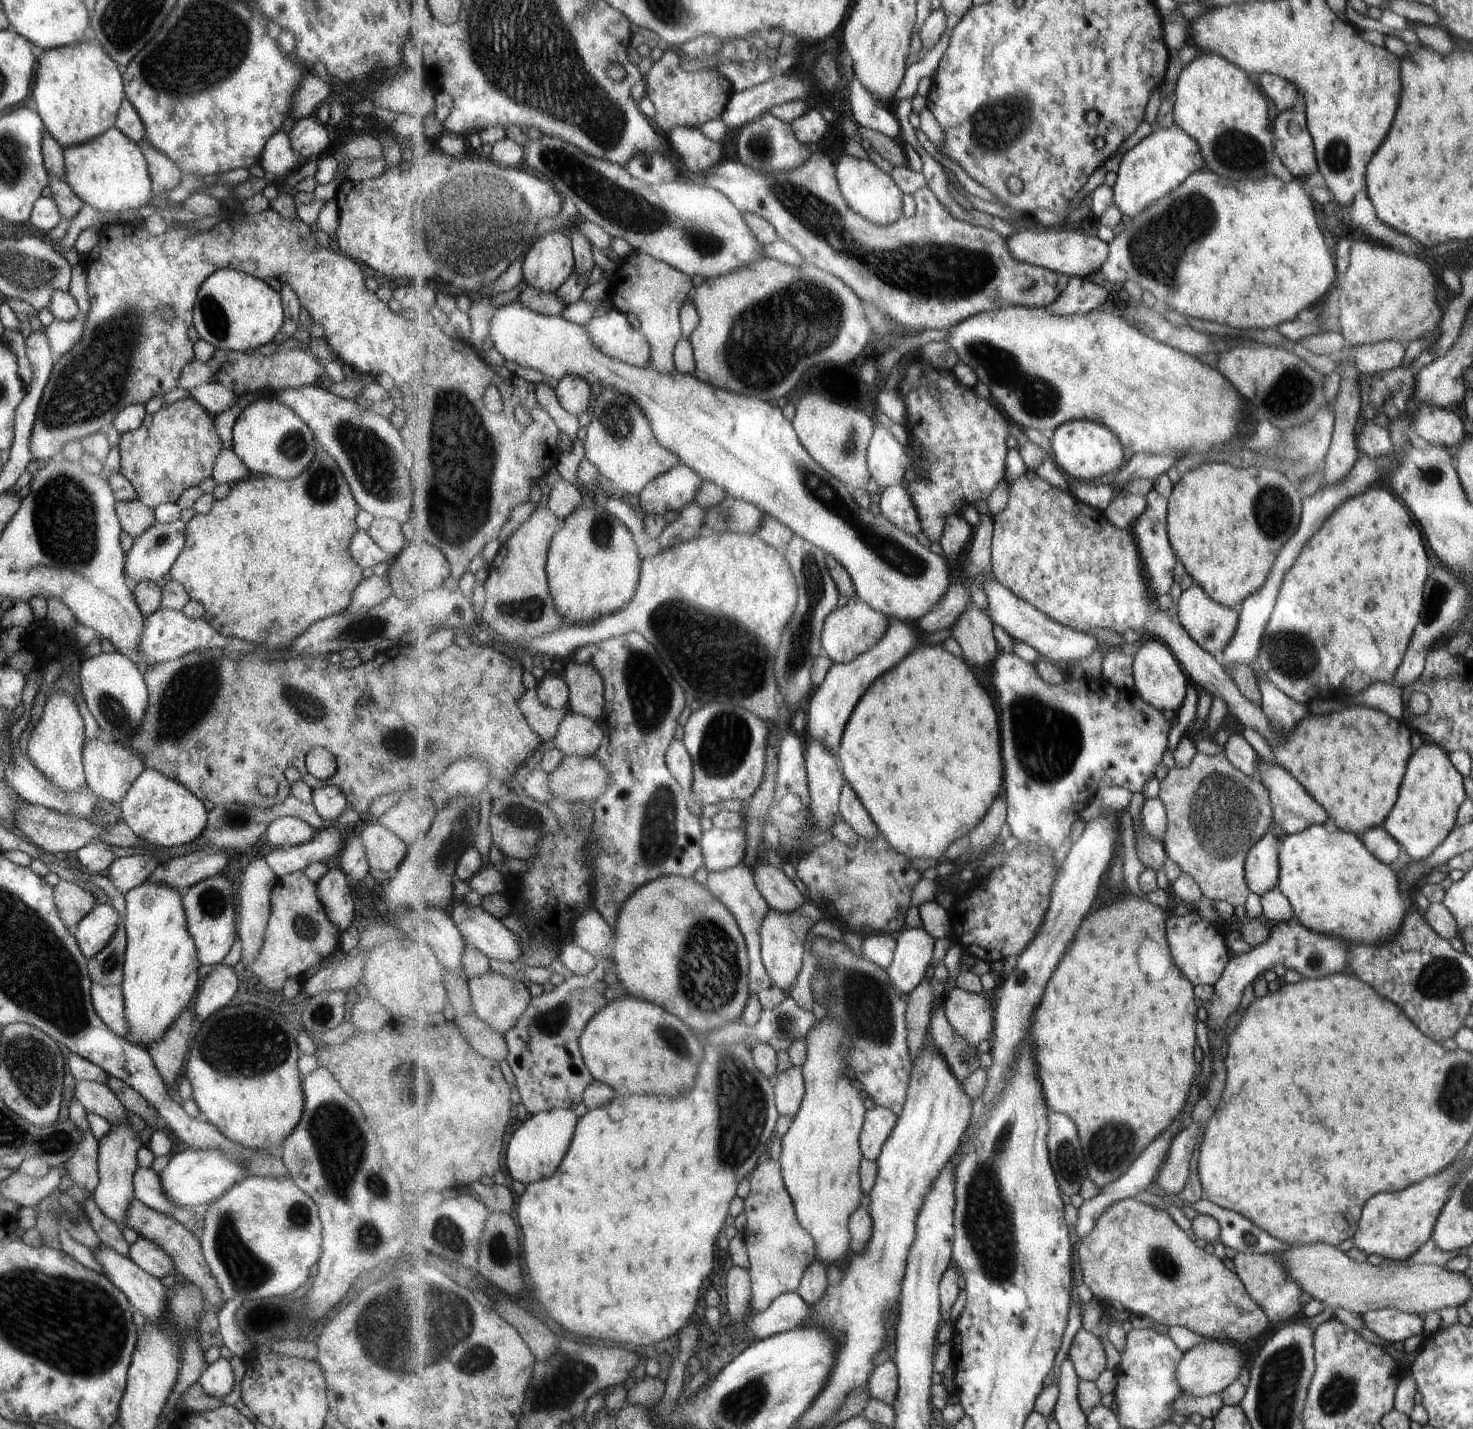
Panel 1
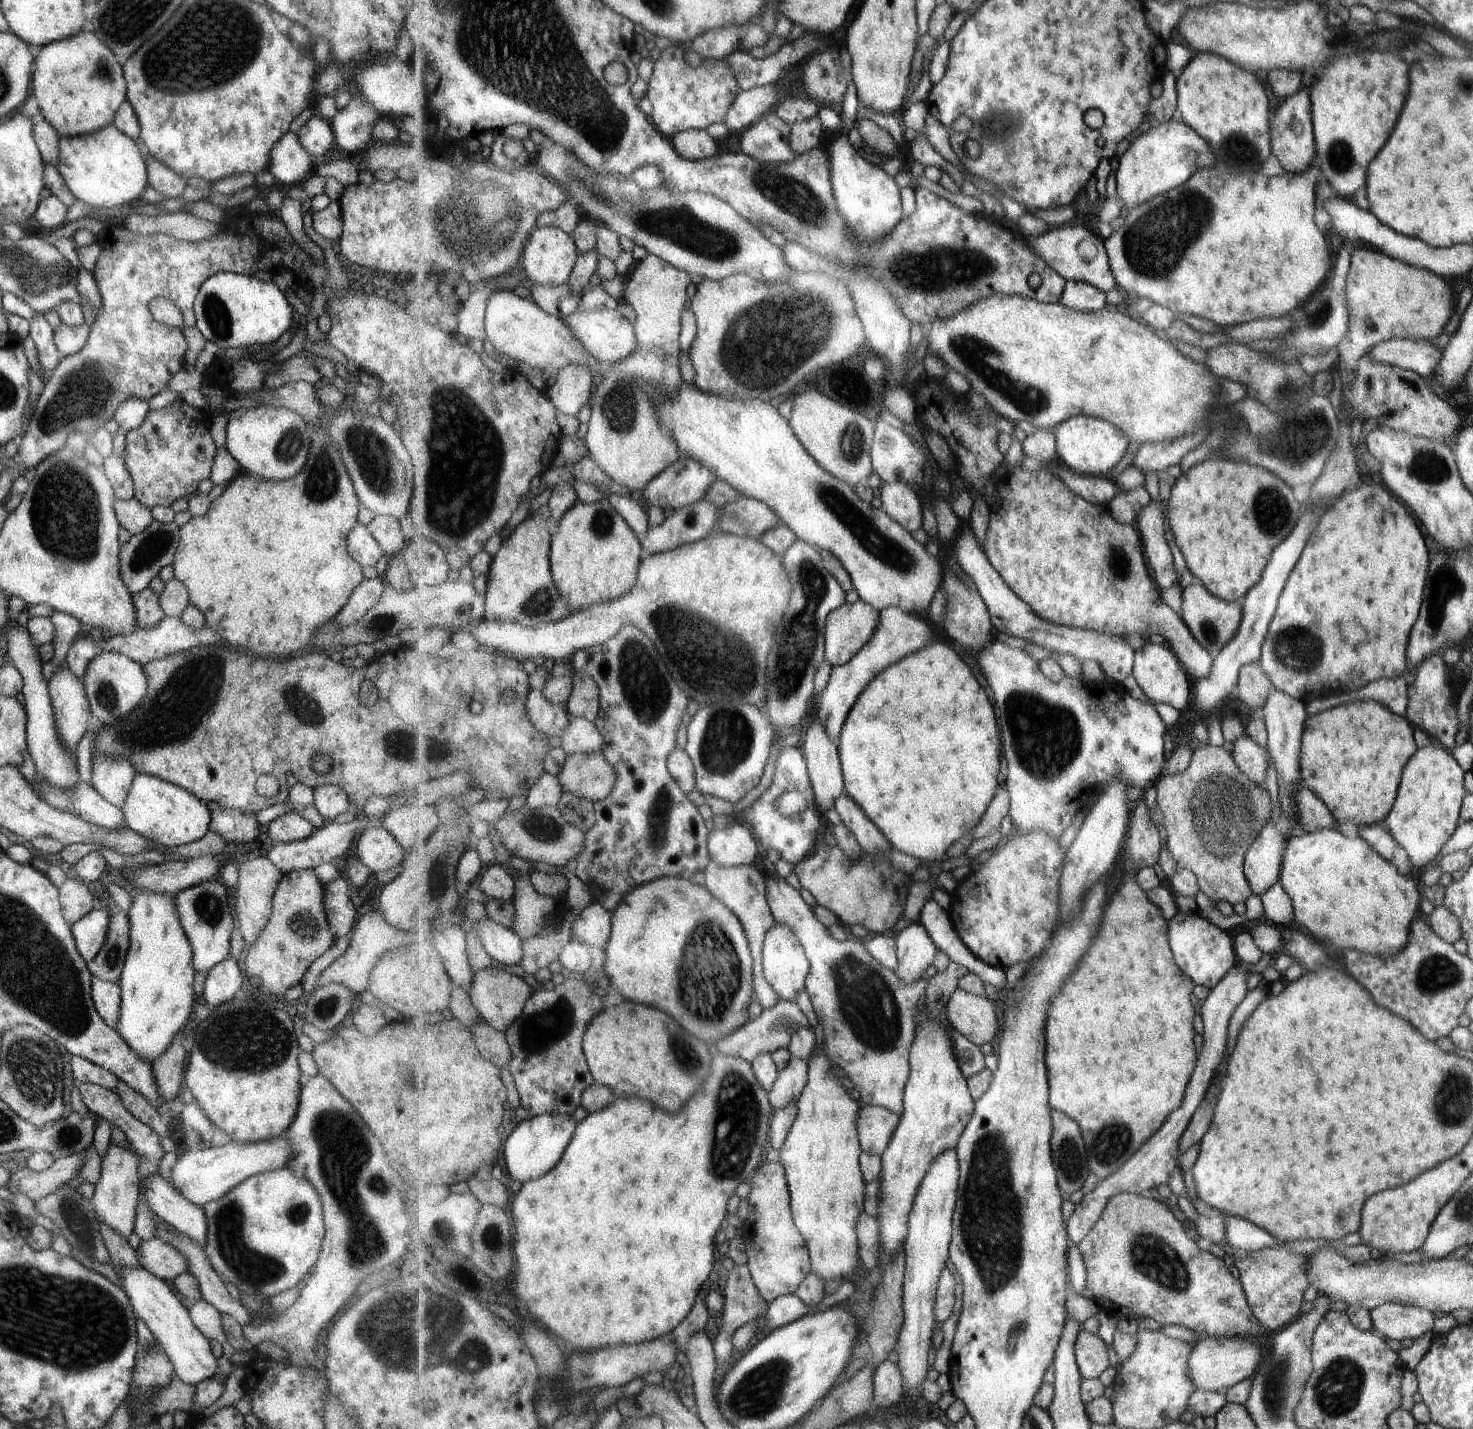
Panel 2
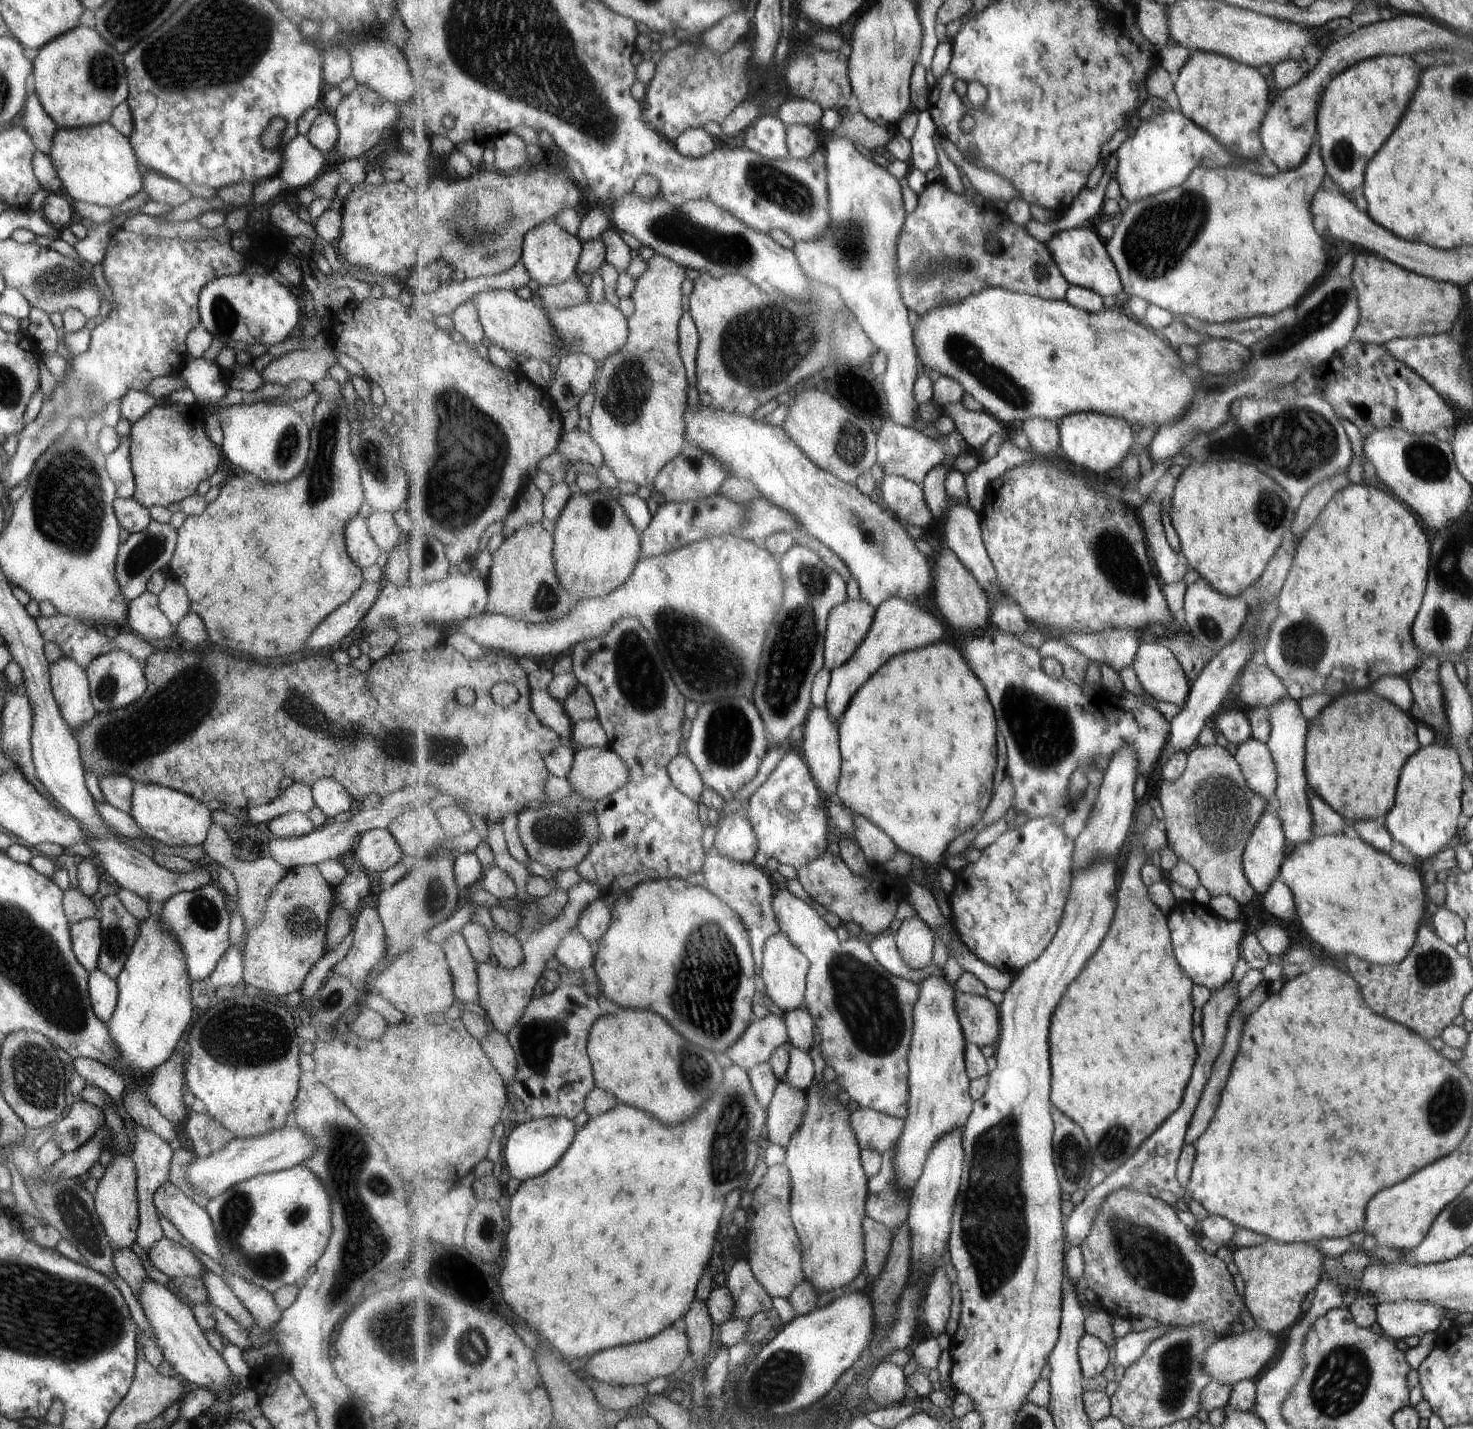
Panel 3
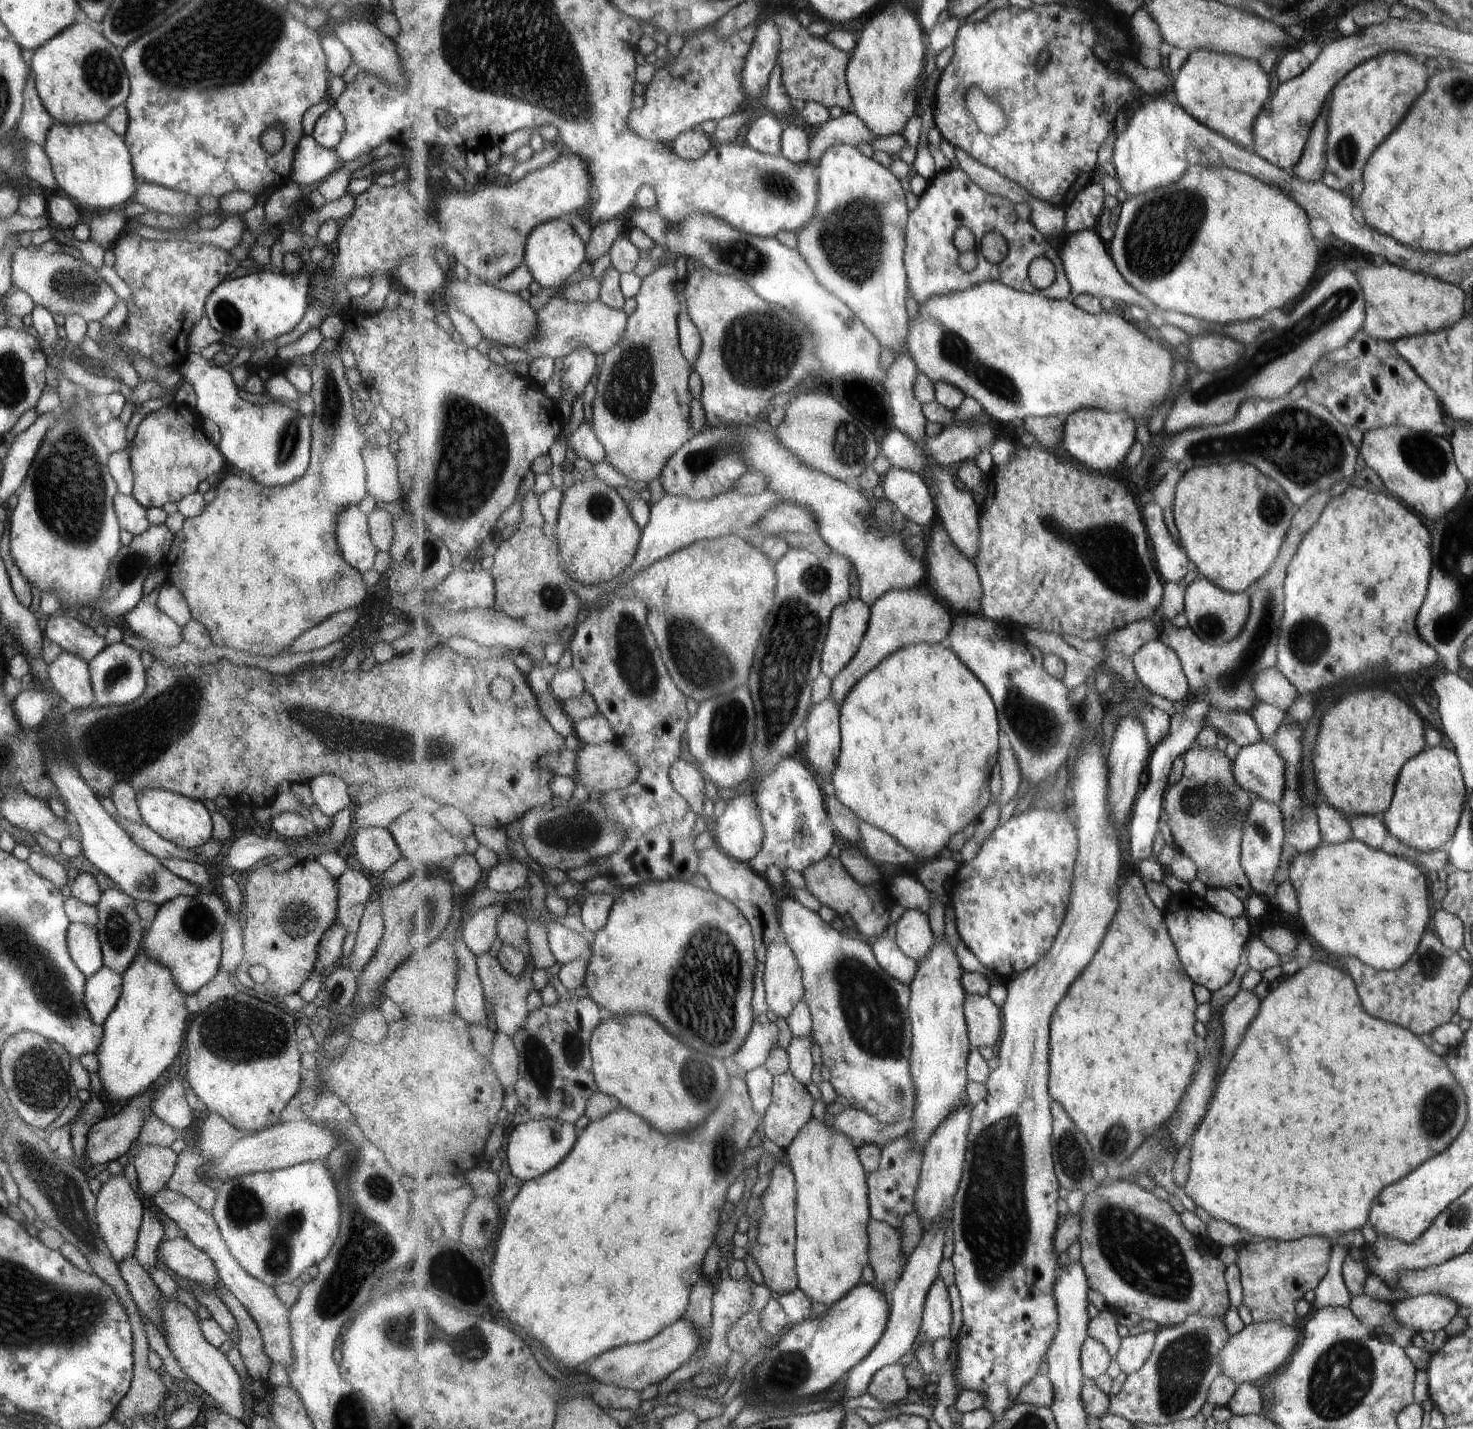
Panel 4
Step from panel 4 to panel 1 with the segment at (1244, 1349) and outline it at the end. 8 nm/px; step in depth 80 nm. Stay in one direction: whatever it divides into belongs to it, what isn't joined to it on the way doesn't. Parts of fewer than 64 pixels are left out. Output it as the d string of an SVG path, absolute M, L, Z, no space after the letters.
M1207 1339L1205 1343L1184 1354L1176 1373L1176 1380L1185 1395L1207 1397L1218 1395L1239 1377L1241 1370L1246 1368L1247 1359L1239 1352L1237 1346L1230 1342Z

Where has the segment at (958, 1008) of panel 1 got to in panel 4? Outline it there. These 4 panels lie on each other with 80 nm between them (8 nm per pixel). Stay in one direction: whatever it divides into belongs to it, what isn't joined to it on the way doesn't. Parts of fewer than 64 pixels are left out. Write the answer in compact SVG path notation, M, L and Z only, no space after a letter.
M968 994L964 1013L968 1022L968 1037L972 1048L988 1046L996 1049L1004 1028L1002 1009L991 998Z

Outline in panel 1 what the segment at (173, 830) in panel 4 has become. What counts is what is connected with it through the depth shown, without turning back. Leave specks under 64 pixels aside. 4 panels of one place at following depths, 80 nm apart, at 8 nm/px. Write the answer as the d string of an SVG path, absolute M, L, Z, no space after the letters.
M143 769L131 783L125 792L124 797L118 802L121 820L145 843L171 848L190 843L200 835L200 832L207 826L208 814L203 807L202 800L199 800L185 786L167 778L164 774L153 769Z

